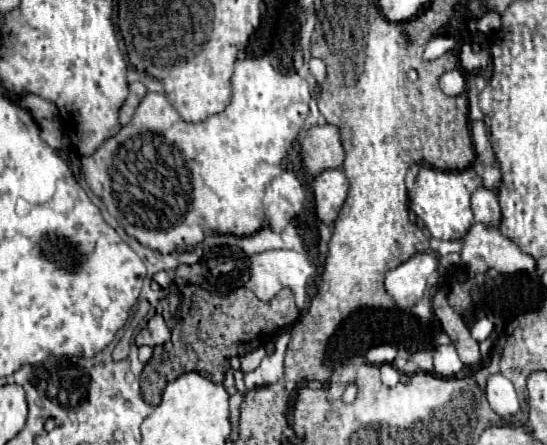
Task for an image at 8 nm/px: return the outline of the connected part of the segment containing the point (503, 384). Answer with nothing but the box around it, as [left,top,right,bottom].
[486,373,520,419]

